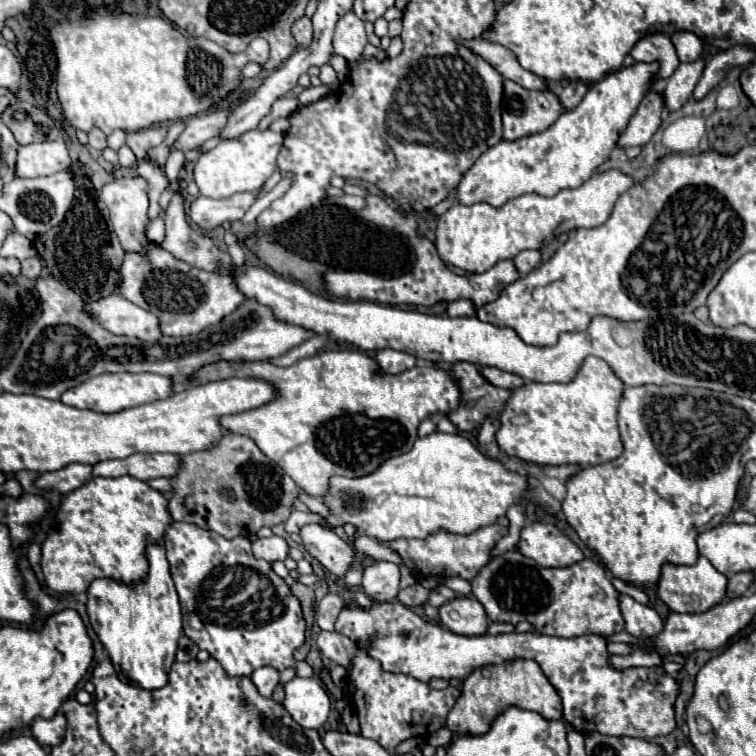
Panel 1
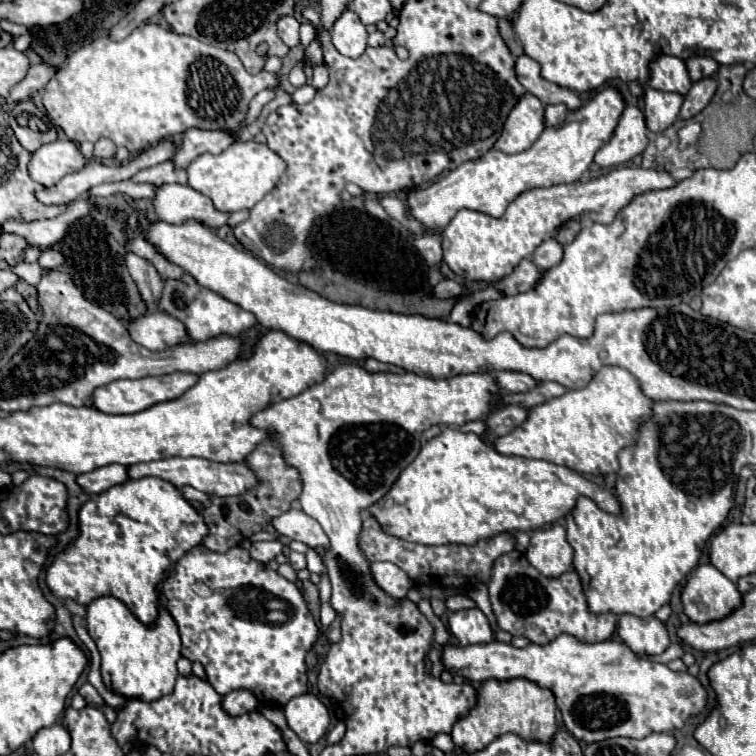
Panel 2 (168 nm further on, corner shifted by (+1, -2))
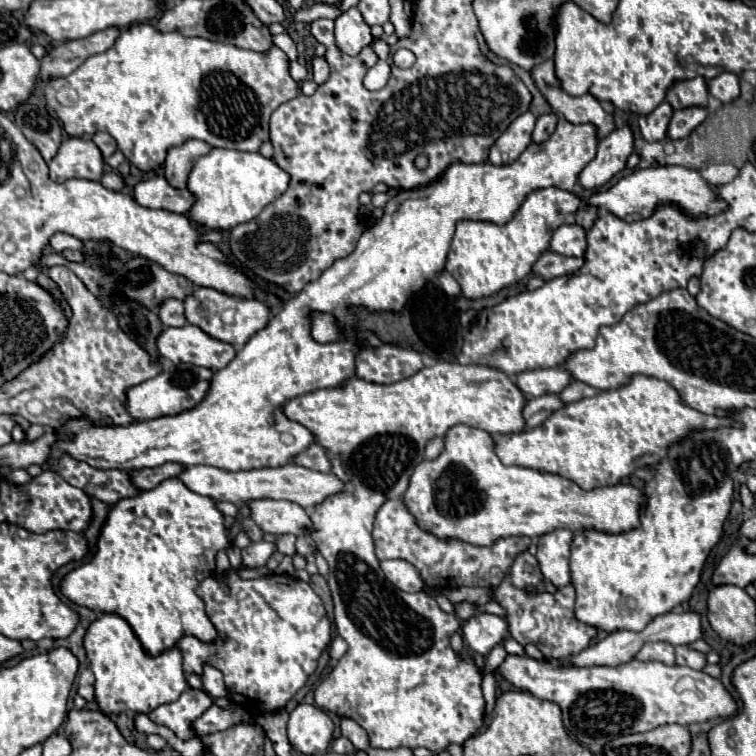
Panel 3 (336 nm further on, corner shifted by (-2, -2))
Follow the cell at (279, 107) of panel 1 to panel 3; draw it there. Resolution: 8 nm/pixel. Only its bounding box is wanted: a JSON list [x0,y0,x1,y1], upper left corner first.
[44,23,298,171]

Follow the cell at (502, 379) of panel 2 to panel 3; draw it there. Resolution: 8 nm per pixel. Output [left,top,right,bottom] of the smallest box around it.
[514,367,572,397]

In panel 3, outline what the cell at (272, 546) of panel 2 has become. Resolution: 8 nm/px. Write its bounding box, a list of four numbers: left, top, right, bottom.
[242,541,276,569]

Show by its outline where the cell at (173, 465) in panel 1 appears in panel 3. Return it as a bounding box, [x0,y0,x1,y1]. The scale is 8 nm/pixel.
[178,463,346,509]

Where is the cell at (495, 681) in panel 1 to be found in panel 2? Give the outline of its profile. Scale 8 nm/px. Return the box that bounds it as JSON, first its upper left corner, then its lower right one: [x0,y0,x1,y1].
[451,679,561,753]

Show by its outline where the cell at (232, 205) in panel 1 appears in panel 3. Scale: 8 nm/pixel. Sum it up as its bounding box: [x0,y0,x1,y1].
[134,175,194,213]

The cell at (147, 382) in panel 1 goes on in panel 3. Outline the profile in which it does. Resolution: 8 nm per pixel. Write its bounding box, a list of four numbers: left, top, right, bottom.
[126,363,214,421]

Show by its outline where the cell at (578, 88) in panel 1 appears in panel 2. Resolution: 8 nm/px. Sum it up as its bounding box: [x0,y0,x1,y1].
[545,103,569,125]

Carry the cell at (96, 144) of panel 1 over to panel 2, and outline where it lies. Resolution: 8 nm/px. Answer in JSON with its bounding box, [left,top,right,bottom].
[95,139,115,159]

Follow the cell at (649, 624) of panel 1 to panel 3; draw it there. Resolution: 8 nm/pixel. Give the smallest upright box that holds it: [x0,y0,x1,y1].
[638,643,674,665]

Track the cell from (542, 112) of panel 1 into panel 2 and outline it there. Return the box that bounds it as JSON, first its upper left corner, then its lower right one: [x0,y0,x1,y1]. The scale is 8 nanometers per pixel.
[495,93,545,153]

